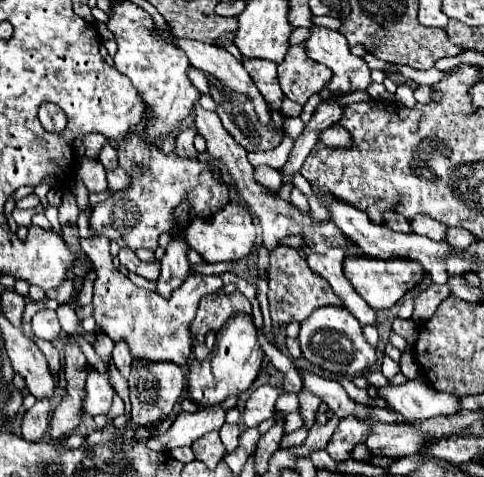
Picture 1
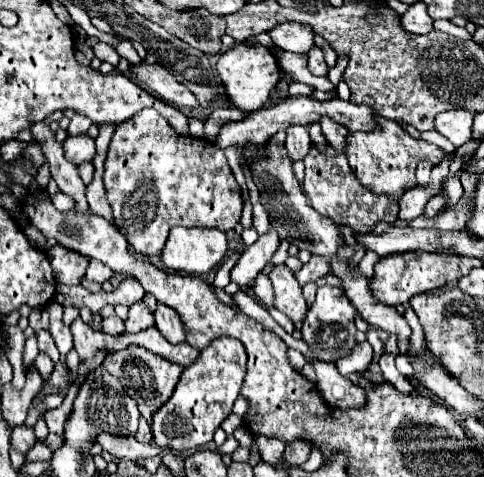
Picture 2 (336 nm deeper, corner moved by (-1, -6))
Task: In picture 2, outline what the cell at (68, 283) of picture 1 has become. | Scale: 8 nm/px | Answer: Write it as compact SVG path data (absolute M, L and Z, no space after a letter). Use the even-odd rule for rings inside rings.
M59 244L49 250L49 262L53 266L55 280L67 286L79 284L89 266L89 258L85 258L79 252L71 252L69 248L63 248Z

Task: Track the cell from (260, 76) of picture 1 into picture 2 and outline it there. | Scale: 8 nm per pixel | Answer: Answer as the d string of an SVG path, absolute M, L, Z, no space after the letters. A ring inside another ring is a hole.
M291 126L287 128L287 142L285 148L291 160L303 160L311 148L311 138L307 126Z

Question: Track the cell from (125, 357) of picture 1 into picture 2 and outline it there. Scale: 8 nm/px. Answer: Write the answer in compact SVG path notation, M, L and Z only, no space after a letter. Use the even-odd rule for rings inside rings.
M143 300L135 302L129 308L129 318L125 320L125 326L127 326L127 334L137 334L137 332L153 326L153 312L147 308L147 304Z

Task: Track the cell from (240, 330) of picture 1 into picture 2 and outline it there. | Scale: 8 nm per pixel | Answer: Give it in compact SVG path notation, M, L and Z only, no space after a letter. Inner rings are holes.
M219 338L211 342L191 364L183 370L181 380L167 404L151 416L151 434L153 442L163 448L171 448L177 452L195 452L199 446L209 444L213 440L219 424L231 414L233 402L241 392L241 384L245 378L245 362L247 354L243 344L235 338Z

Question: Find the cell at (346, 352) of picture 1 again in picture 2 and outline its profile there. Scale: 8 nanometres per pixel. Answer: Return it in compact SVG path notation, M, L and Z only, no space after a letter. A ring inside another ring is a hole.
M321 286L317 290L317 300L309 308L305 322L303 322L303 328L301 328L303 340L309 344L311 354L323 362L335 362L341 356L347 356L355 346L355 332L357 332L357 328L353 324L355 314L357 312L355 312L353 304L347 300L343 288Z

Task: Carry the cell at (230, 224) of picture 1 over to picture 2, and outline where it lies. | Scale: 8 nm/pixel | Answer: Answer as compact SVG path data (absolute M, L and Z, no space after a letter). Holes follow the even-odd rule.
M175 226L161 252L161 262L175 272L207 274L227 254L227 236L217 228Z

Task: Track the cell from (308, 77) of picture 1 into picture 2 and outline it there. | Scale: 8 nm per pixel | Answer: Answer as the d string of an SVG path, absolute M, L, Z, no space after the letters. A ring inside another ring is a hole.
M379 118L379 126L373 132L355 132L347 138L347 158L351 168L355 168L359 182L373 192L391 196L395 202L399 202L407 190L417 186L415 168L421 160L429 158L433 164L439 164L445 156L449 156L449 160L455 158L455 154L447 154L435 144L411 138L397 122L385 118Z

